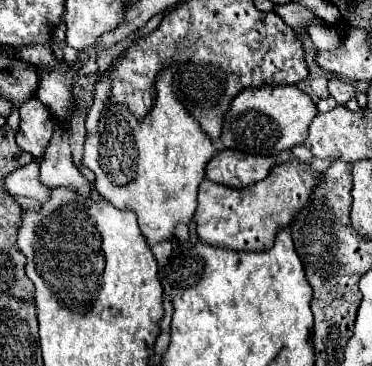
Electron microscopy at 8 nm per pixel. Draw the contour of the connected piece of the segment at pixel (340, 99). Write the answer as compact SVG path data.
M329 79L329 95L339 103L339 105L345 105L349 99L355 97L355 87L347 81L341 81L341 79Z

